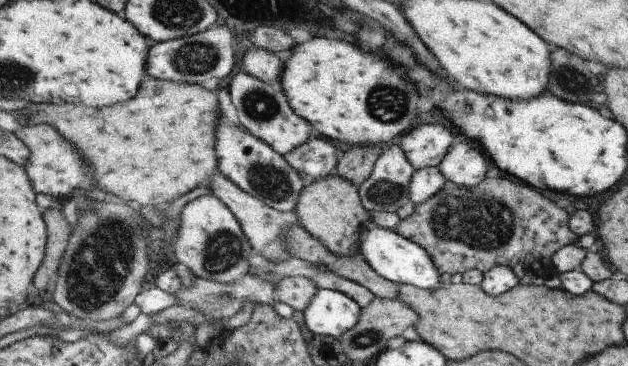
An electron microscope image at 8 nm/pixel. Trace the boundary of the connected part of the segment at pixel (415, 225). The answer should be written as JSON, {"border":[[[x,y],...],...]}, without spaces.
{"border":[[[488,175],[485,181],[473,188],[462,187],[447,181],[446,187],[440,193],[436,193],[434,197],[422,203],[414,204],[414,212],[400,221],[397,232],[402,234],[402,237],[425,247],[436,269],[445,276],[454,273],[462,274],[474,268],[485,274],[498,264],[514,268],[518,263],[528,265],[528,270],[540,276],[552,272],[550,259],[553,253],[556,253],[560,247],[572,245],[574,241],[578,241],[578,236],[570,231],[566,221],[568,221],[566,213],[560,207],[556,207],[550,199],[534,191],[534,187],[518,183],[518,179],[514,183],[512,179],[506,179],[506,177]]]}

